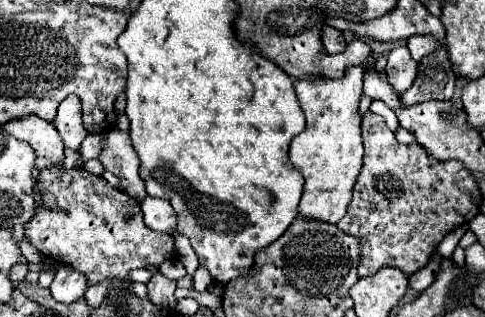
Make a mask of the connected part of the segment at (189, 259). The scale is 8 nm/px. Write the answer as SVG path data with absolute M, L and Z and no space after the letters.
M175 232L175 234L173 234L173 238L175 238L177 258L185 264L187 274L189 274L189 276L193 276L193 274L195 274L195 270L197 270L197 266L199 266L199 258L197 258L197 254L195 254L195 250L193 250L193 246L191 246L189 238L187 238L187 236L181 236L179 232Z

